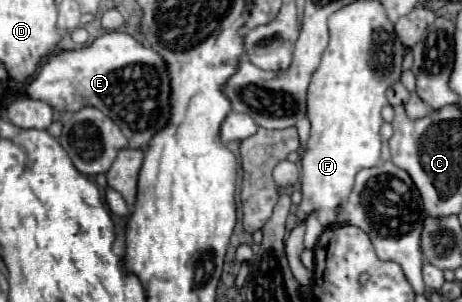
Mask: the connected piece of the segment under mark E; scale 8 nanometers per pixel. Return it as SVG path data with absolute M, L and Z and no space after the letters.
M107 31L99 35L91 45L73 49L73 51L59 51L55 55L49 55L37 69L37 73L25 83L23 95L29 99L41 99L49 103L57 111L69 111L75 113L83 109L85 105L91 105L99 111L103 111L107 117L111 117L123 135L129 141L131 149L147 149L151 137L159 133L171 117L171 85L169 85L169 73L163 57L157 51L151 51L151 47L145 47L139 43L133 35L123 31Z

